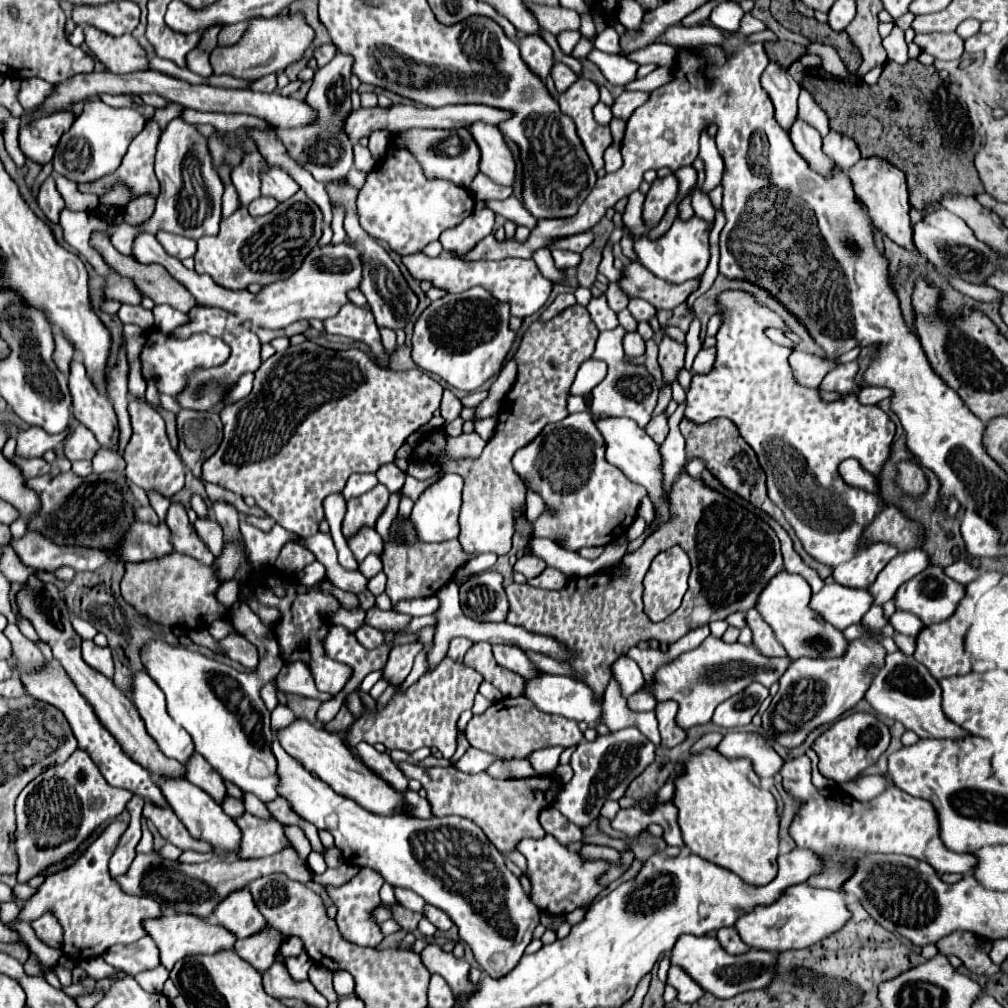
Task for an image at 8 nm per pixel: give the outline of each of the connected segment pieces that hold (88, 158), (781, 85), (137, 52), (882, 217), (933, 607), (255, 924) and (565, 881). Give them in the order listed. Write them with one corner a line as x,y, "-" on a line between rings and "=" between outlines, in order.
100,99
88,101
84,105
84,111
76,117
74,125
62,135
56,147
52,159
54,171
74,183
90,183
92,179
102,179
102,175
108,175
110,171
118,169
130,141
142,131
144,123
146,119
134,109
114,109
102,103
=
770,63
762,73
762,87
768,91
774,103
778,125
788,133
790,123
794,123
794,119
798,117
796,99
800,93
800,85
786,73
786,69
776,63
=
84,27
86,45
90,51
106,65
112,73
134,73
134,71
148,71
150,59
146,49
132,37
112,37
96,27
=
870,157
870,159
860,159
854,167
850,167
848,177
852,179
856,197
868,207
868,217
872,219
872,225
880,229
888,239
898,243
900,247
908,251
918,251
912,239
914,231
912,231
912,221
910,221
910,201
908,201
904,173
884,159
=
930,565
926,571
914,575
910,581
898,587
894,595
894,605
898,611
914,613
924,625
932,625
932,623
940,623
948,619
954,613
958,601
964,597
964,593
966,593
964,585
950,579
940,565
=
248,889
236,891
230,897
226,897
218,909
214,911
218,923
232,931
238,939
244,939
248,935
254,935
256,931
266,927
264,917
256,909
252,895
=
552,835
544,839
522,839
518,843
518,851
526,857
527,876
532,883
532,901
540,911
548,911
552,915
570,913
584,903
592,903
596,895
604,889
596,883
598,875
608,869
606,861
587,861
576,851
568,851
562,847

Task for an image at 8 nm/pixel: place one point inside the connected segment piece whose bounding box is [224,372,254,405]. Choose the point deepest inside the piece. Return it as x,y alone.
245,384

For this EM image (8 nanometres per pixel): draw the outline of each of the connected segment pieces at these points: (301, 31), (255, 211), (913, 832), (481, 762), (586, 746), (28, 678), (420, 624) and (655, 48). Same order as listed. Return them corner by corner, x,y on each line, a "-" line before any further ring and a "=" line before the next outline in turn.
302,11
298,13
278,13
274,19
250,19
248,29
238,43
230,47
216,47
210,55
214,75
232,75
246,81
256,81
264,75
284,71
286,67
298,63
304,57
304,51
312,45
316,33
306,23
=
258,197
254,199
250,205
248,205
248,211
252,217
260,217
260,215
266,215
270,211
274,211
278,205
276,199
270,199
270,197
=
800,755
790,759
780,769
784,791
798,803
790,823
790,837
798,847
814,851
822,859
822,871
812,875
806,883
842,891
842,883
854,871
854,863
870,853
896,853
908,855
918,861
930,863
938,875
942,873
972,873
976,857
968,853
954,853
944,847
938,837
938,821
934,807
918,797
898,789
890,777
884,793
868,803
860,803
842,789
816,789
810,781
810,759
=
470,747
470,749
460,757
460,761
456,761
456,767
458,767
460,771
472,775
472,773
482,773
492,761
496,761
496,757
486,755
486,753
482,753
482,751
=
634,727
598,737
592,743
582,741
570,757
574,777
560,789
558,799
552,807
556,807
568,821
578,825
580,829
588,827
598,817
602,805
610,799
620,799
626,793
630,781
654,761
654,749
656,747
=
48,665
46,669
42,669
42,671
38,671
38,673
22,673
20,679
22,679
28,695
32,695
32,697
36,697
36,699
40,699
40,701
50,703
50,705
58,707
58,709
64,713
64,717
68,719
68,723
70,723
76,739
78,739
78,747
84,749
84,751
90,755
90,759
98,765
100,773
104,775
104,779
106,779
110,785
120,787
120,789
126,789
126,791
130,791
130,793
146,799
146,801
154,803
156,807
168,807
168,805
166,805
166,797
162,795
162,789
160,789
158,783
152,779
152,775
150,775
142,765
138,765
136,761
132,761
132,759
122,751
122,747
118,745
118,741
106,731
106,727
102,727
102,723
98,721
98,717
96,717
96,713
92,711
90,703
78,693
76,685
72,683
72,679
66,675
66,671
64,671
62,667
56,665
56,669
52,669
52,667
=
433,615
413,618
412,621
410,622
410,625
408,625
408,629
406,629
404,633
400,633
399,635
413,634
416,631
428,625
431,625
433,627
436,626
436,619
434,618
=
654,43
646,49
640,49
632,55
628,55
628,59
644,65
644,63
654,63
654,65
664,65
664,67
672,67
674,59
676,59
676,49
670,45
662,45
662,43

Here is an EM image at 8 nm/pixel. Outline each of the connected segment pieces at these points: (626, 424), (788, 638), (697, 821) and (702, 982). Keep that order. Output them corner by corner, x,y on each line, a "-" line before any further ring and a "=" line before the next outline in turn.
600,419
600,421
596,421
596,427
600,429
600,433
606,439
606,459
608,459
608,463
618,467
634,483
642,485
648,491
648,497
654,505
654,519
652,519
652,523
646,525
644,535
629,542
625,554
632,553
642,545
652,531
658,531
662,525
666,525
670,521
670,491
664,489
660,445
654,443
654,439
650,439
650,435
642,427
638,427
638,423
634,423
632,419
=
780,571
762,591
756,609
762,613
764,621
770,623
770,627
776,631
776,639
782,643
786,653
792,659
798,657
838,657
846,653
848,639
844,633
838,633
830,623
826,623
818,613
810,611
808,601
810,601
810,587
804,577
792,575
786,571
=
706,749
686,759
684,773
674,783
678,825
690,853
736,873
746,885
768,885
778,873
776,801
760,787
750,761
726,759
716,749
=
682,935
678,937
678,943
674,943
674,947
670,949
670,965
678,965
684,967
684,971
704,989
714,993
720,999
728,999
734,997
742,991
748,989
760,989
766,987
772,979
772,971
774,971
774,961
776,955
768,953
768,951
754,951
750,949
744,955
728,955
716,937
708,937
708,935

